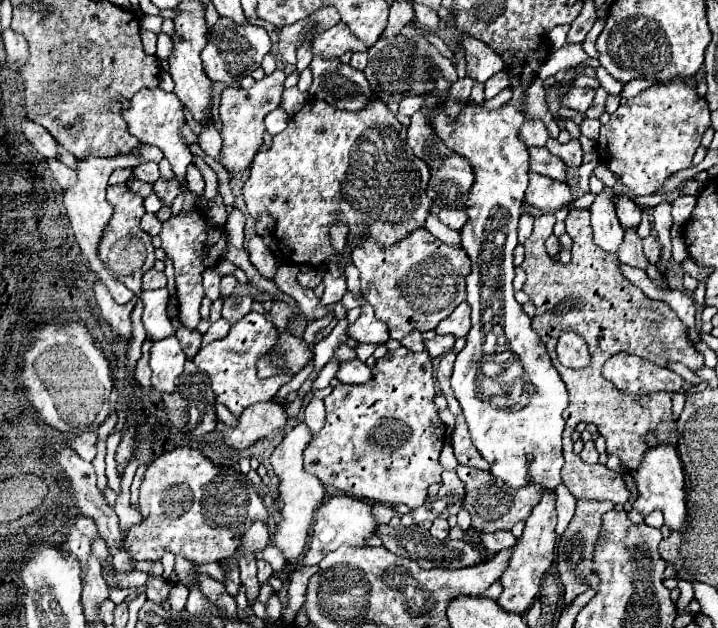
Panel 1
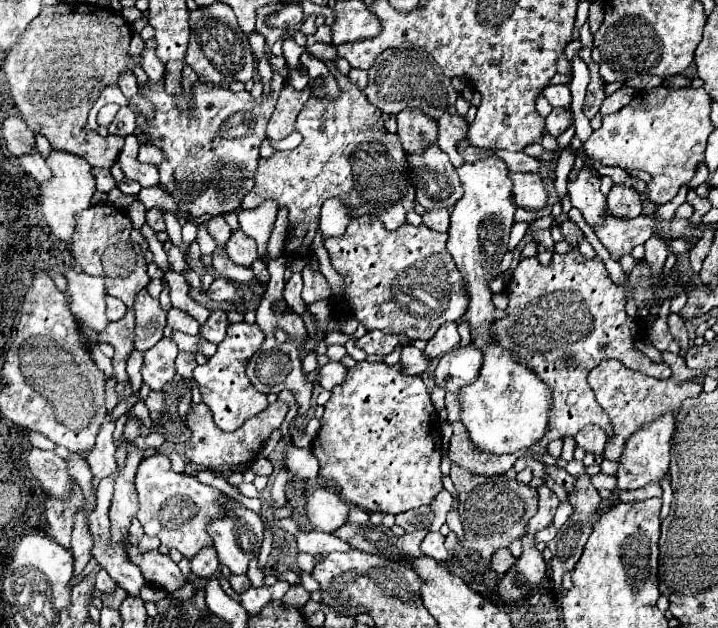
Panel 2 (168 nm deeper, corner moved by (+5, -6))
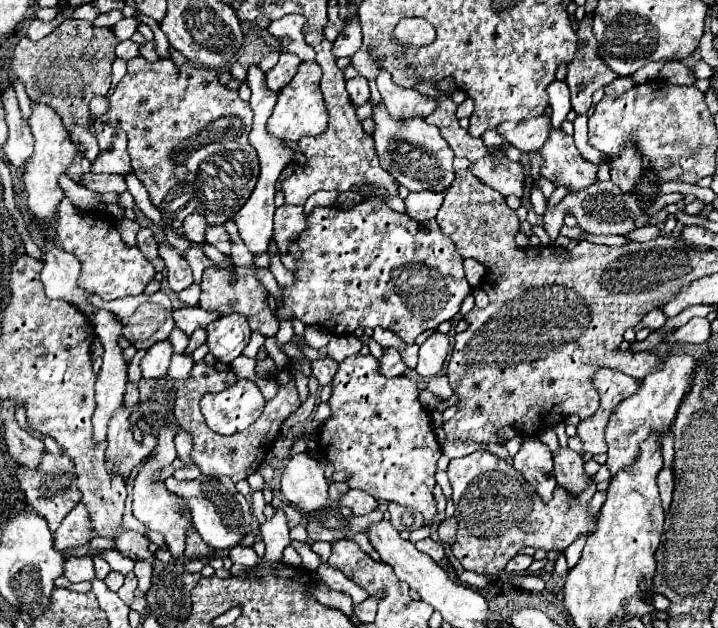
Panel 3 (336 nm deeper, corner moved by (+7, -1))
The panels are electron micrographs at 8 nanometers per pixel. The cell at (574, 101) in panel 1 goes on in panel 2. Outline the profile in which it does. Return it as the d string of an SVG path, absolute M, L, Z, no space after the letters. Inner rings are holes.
M553 108L551 114L547 116L545 130L557 138L569 126L573 126L573 112L571 112L571 108Z

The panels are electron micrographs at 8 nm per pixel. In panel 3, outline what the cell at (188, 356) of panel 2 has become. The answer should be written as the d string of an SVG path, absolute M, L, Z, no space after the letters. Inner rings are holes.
M173 355L171 359L171 367L169 367L169 377L173 379L187 379L189 371L193 367L193 359L187 355Z

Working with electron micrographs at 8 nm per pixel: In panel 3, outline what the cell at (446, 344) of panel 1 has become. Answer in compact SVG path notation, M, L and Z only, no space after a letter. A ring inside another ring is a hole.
M389 347L389 349L383 351L383 357L379 359L379 371L381 371L381 375L385 375L385 377L399 377L399 375L405 373L405 369L407 367L405 367L401 355L393 347Z

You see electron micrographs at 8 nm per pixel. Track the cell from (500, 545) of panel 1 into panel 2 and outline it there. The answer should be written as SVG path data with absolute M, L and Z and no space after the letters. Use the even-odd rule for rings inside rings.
M499 548L499 552L495 552L495 556L491 558L491 568L499 574L505 574L511 566L513 566L515 558L507 548Z

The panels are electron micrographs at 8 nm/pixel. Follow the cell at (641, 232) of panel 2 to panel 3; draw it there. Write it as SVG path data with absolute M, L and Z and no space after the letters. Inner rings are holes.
M597 181L593 183L593 187L587 187L585 191L577 191L577 193L567 193L565 199L547 209L545 215L543 215L543 227L551 239L551 243L557 239L559 235L559 229L563 227L563 219L565 215L573 215L579 223L579 227L585 231L585 233L595 233L595 235L625 235L629 231L635 229L635 221L639 215L643 215L637 199L633 195L625 195L615 183L611 181Z

